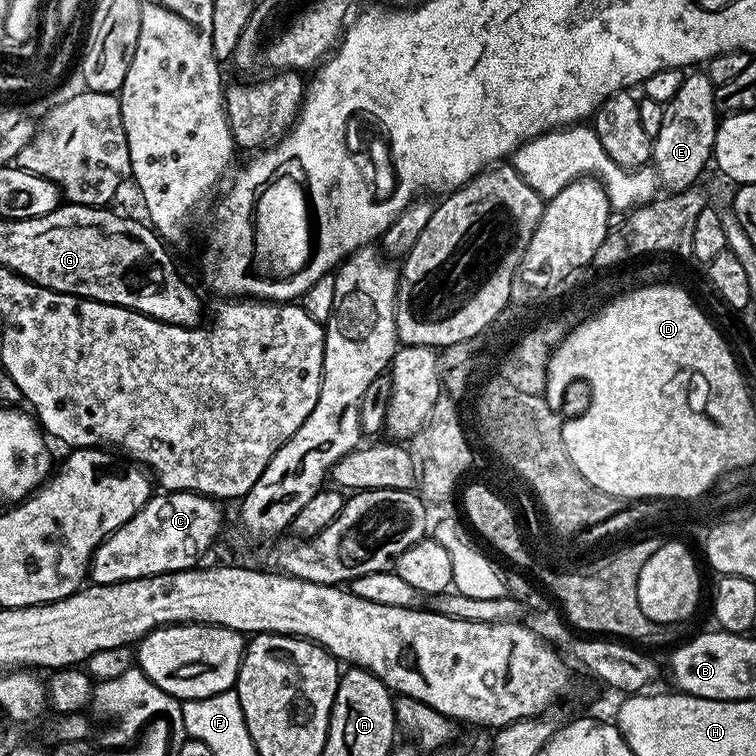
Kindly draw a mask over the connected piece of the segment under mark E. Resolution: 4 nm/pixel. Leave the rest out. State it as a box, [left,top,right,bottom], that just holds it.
[651,70,718,193]

